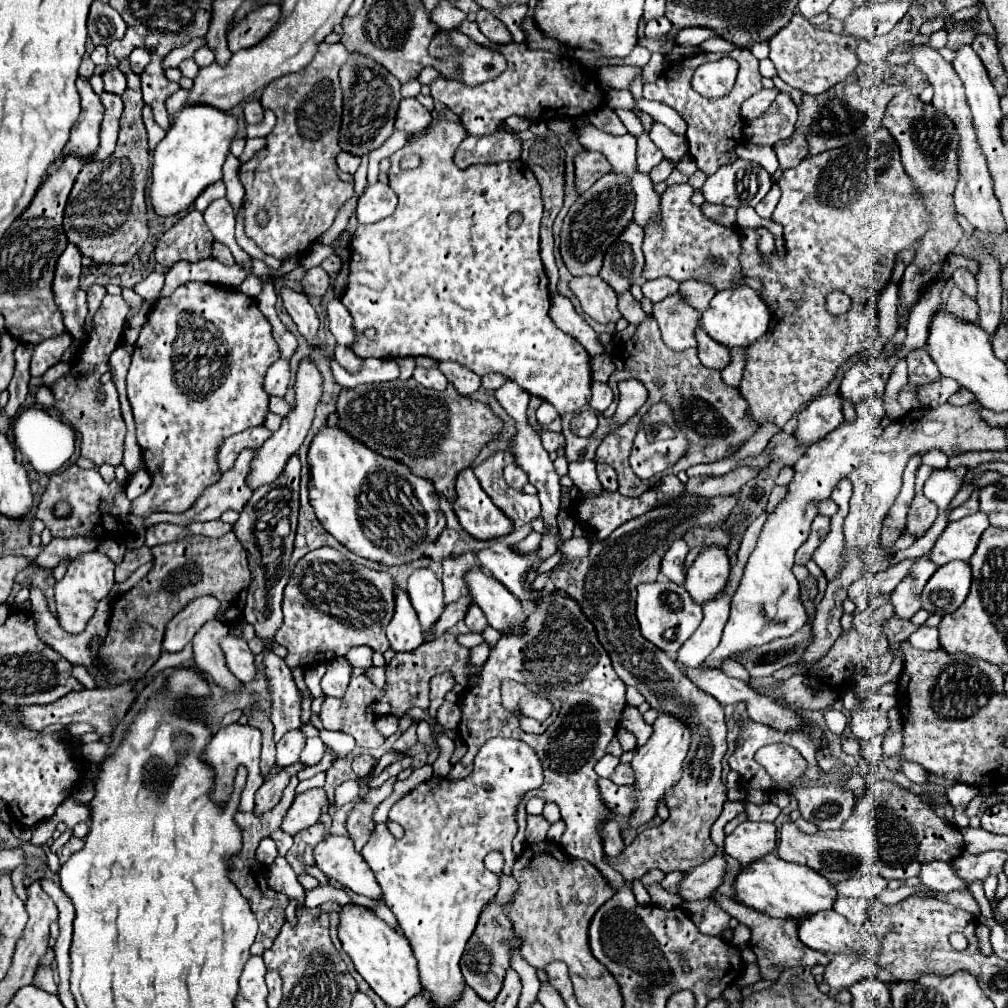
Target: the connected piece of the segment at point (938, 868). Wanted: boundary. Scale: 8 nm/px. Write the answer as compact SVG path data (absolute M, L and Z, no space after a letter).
M948 862L922 864L918 878L920 878L922 886L936 890L936 892L954 892L954 890L964 888L964 882L954 874L954 870L950 868Z

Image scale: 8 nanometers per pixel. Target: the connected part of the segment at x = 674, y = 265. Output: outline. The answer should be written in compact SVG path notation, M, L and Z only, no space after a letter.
M690 184L668 186L666 192L660 194L660 218L656 222L648 222L644 226L644 256L646 268L644 278L660 278L670 276L676 282L698 280L704 284L712 284L716 292L742 286L746 276L742 276L742 242L738 226L722 226L710 218L706 218L700 206L692 204L694 188Z

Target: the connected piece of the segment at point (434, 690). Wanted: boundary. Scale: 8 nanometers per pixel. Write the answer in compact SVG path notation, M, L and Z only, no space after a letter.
M450 672L438 674L434 676L434 680L430 680L430 708L428 708L428 716L434 718L436 710L440 708L440 704L444 702L444 696L448 690L454 688L454 676Z

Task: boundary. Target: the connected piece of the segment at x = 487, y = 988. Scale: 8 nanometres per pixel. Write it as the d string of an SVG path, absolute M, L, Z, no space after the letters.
M502 876L500 890L498 890L496 898L492 900L492 904L488 904L482 910L482 914L478 918L478 924L476 924L476 930L470 936L470 940L466 944L466 950L462 954L462 960L460 960L460 968L462 968L462 974L464 974L466 984L482 1000L494 1000L498 996L498 992L502 988L504 974L510 968L510 950L506 946L502 946L500 940L514 936L514 932L512 932L512 924L506 918L506 914L502 912L502 906L500 904L506 904L510 900L510 896L516 892L516 888L518 888L518 884L516 884L516 880L512 876Z

